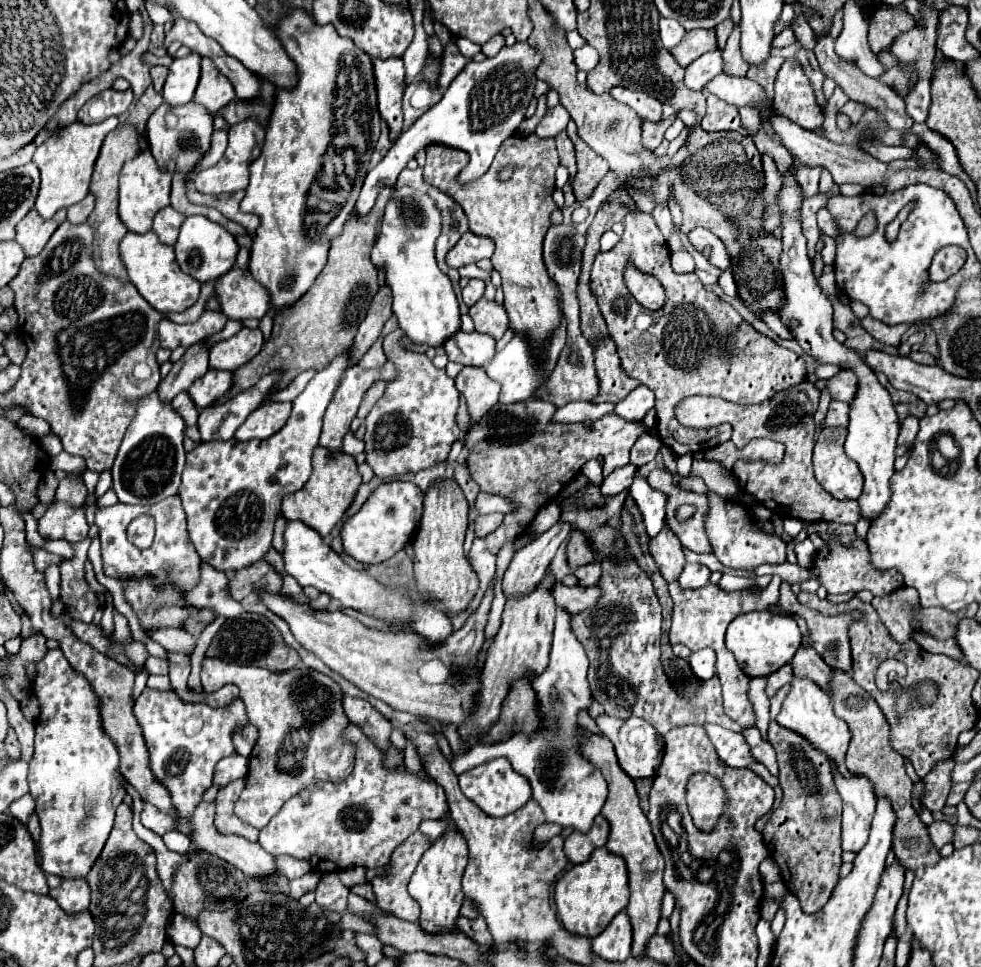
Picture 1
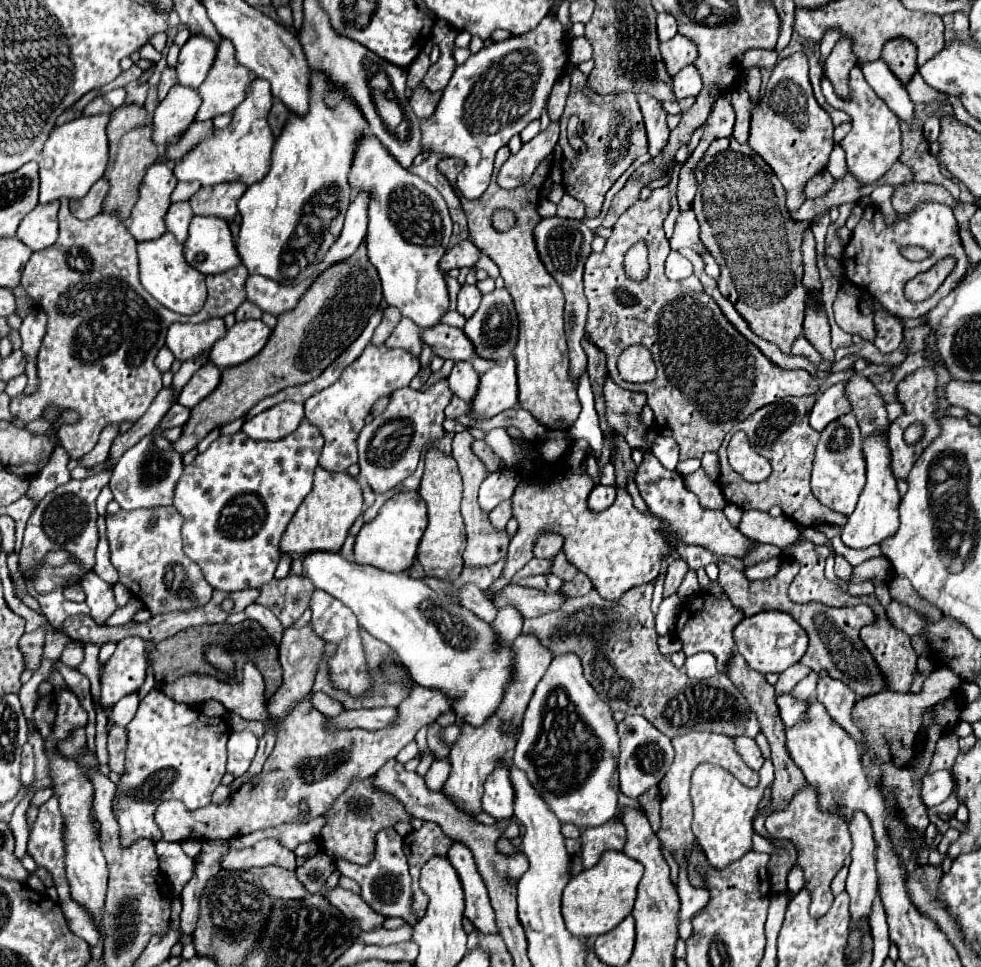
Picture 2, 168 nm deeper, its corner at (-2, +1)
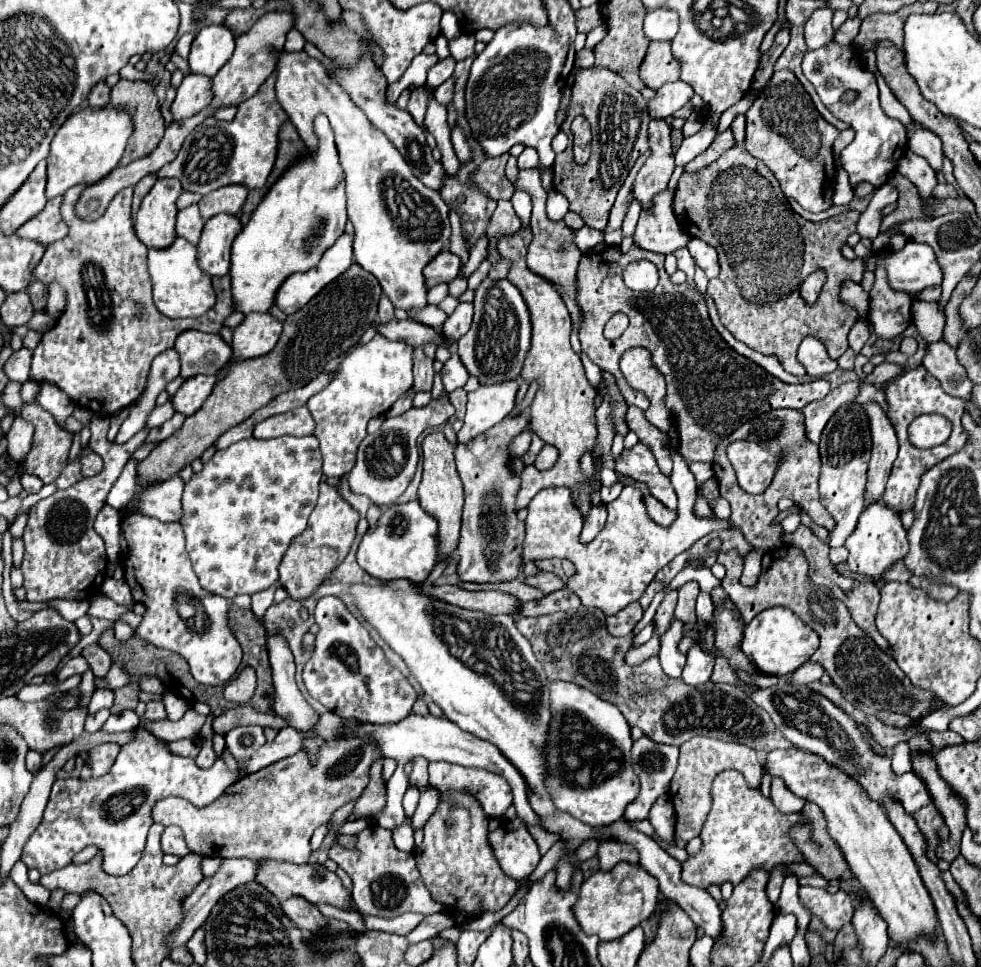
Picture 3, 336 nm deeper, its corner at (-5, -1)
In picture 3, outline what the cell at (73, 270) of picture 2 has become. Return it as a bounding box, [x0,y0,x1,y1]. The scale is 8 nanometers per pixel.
[32,185,234,415]

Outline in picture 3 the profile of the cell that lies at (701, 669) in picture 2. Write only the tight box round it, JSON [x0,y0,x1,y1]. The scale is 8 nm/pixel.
[682,643,714,685]

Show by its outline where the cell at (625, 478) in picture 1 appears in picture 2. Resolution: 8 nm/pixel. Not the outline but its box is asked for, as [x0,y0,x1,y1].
[587,485,615,513]

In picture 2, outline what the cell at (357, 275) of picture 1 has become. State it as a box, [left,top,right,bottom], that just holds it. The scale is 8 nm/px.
[173,243,381,455]

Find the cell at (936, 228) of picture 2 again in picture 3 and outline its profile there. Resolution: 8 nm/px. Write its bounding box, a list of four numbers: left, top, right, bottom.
[874,241,944,301]

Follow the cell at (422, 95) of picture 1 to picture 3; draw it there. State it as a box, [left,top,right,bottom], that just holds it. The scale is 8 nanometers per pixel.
[436,77,454,105]

